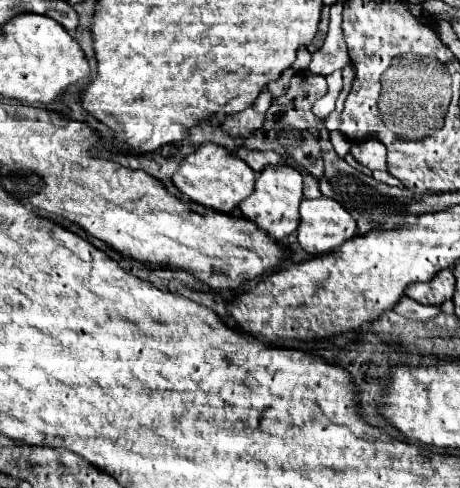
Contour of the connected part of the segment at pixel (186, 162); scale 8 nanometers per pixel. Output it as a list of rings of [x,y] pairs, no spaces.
[[[203,143],[195,153],[187,155],[181,161],[179,171],[175,171],[173,175],[173,183],[191,201],[217,209],[221,213],[231,213],[245,197],[249,197],[249,193],[253,193],[255,173],[245,161],[231,155],[225,147],[219,147],[215,143]]]

